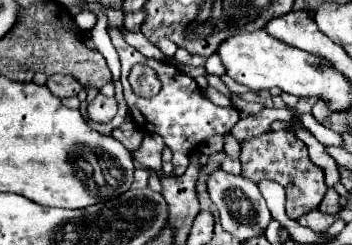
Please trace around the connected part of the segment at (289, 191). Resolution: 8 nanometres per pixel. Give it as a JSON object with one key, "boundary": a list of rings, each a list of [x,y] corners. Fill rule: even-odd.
{"boundary":[[[268,131],[260,137],[252,137],[240,143],[240,161],[242,161],[242,177],[260,183],[262,179],[272,179],[286,189],[286,215],[290,219],[298,219],[300,215],[316,209],[326,195],[324,171],[316,167],[310,157],[306,145],[288,131]]]}

